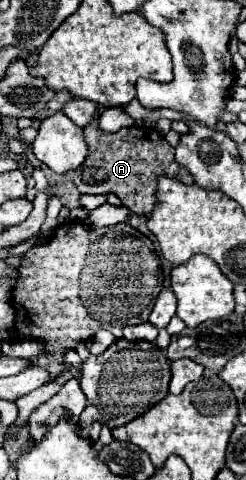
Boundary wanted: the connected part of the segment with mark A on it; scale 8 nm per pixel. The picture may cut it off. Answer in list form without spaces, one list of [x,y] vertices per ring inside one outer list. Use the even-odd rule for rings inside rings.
[[[92,122],[84,128],[90,156],[72,174],[72,180],[82,194],[116,194],[128,210],[136,212],[138,216],[148,216],[156,202],[156,178],[160,174],[178,178],[186,184],[194,182],[194,176],[176,162],[174,148],[156,128],[132,126],[122,128],[116,134],[102,134],[98,138],[96,132],[98,122]]]

